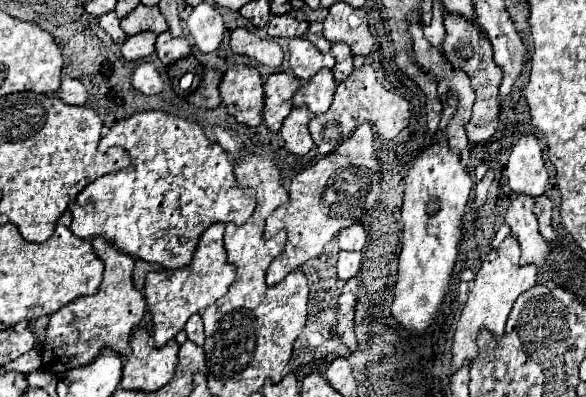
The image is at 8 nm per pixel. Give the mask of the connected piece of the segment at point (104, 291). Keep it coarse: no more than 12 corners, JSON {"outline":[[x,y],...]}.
{"outline":[[101,236],[95,296],[51,316],[41,368],[87,366],[103,348],[129,358],[147,310],[135,258]]}

